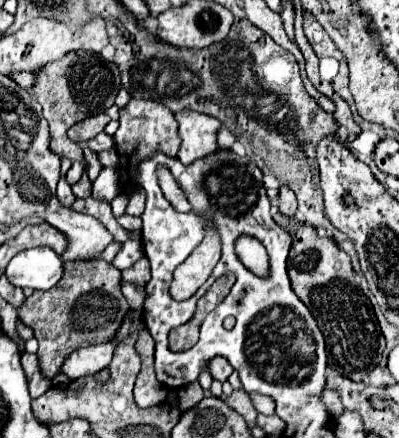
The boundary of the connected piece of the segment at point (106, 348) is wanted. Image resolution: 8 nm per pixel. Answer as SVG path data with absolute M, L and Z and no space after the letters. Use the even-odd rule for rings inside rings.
M128 312L112 341L102 344L91 344L91 346L73 350L65 358L65 362L61 366L61 374L65 374L69 380L77 380L81 376L89 376L89 374L99 372L99 368L107 367L112 360L116 346L128 335L130 326L131 319ZM101 358L103 358L103 362L101 362Z

